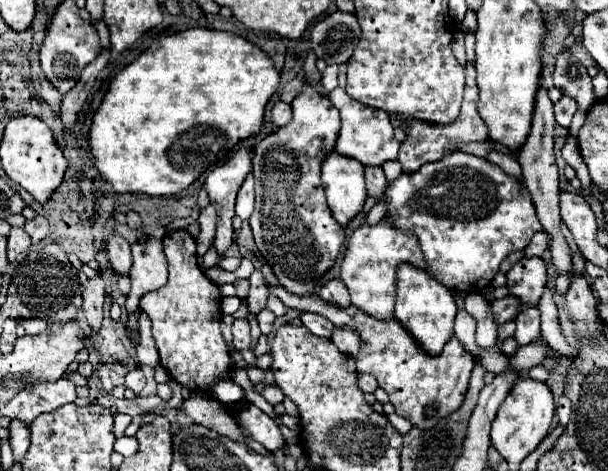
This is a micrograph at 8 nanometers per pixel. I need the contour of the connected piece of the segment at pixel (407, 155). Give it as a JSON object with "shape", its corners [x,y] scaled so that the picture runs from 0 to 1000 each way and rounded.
{"shape":[[[770,132],[766,136],[766,195],[763,195],[763,212],[760,212],[760,234],[757,234],[757,246],[743,263],[707,263],[707,259],[694,259],[694,255],[668,251],[668,242],[655,242],[661,251],[661,263],[664,263],[661,272],[668,280],[668,297],[661,301],[658,323],[655,323],[655,340],[661,348],[661,361],[664,365],[681,365],[701,344],[717,344],[717,340],[730,335],[734,327],[743,327],[743,323],[757,318],[757,310],[763,310],[763,306],[803,297],[803,272],[793,259],[783,225],[786,225],[783,140],[776,132]]]}

